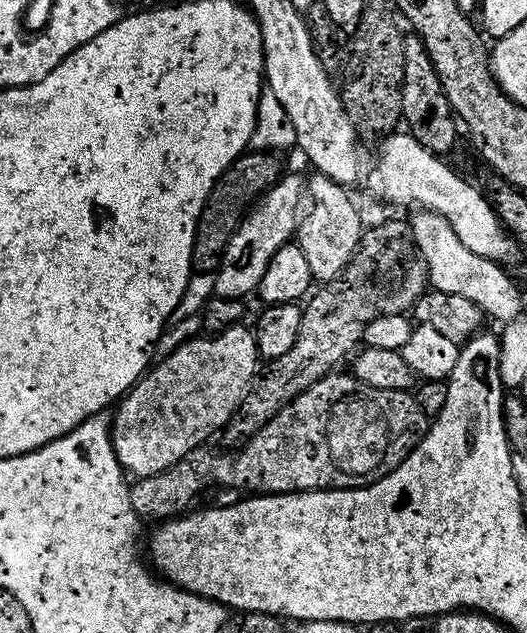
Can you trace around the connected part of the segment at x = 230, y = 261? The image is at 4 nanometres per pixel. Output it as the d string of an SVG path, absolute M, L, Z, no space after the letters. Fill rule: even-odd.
M290 175L283 176L282 180L257 202L256 208L238 228L238 234L222 257L222 265L216 274L218 282L215 283L213 291L217 296L246 299L249 298L249 293L253 294L257 290L276 251L295 240L303 205L304 181Z

